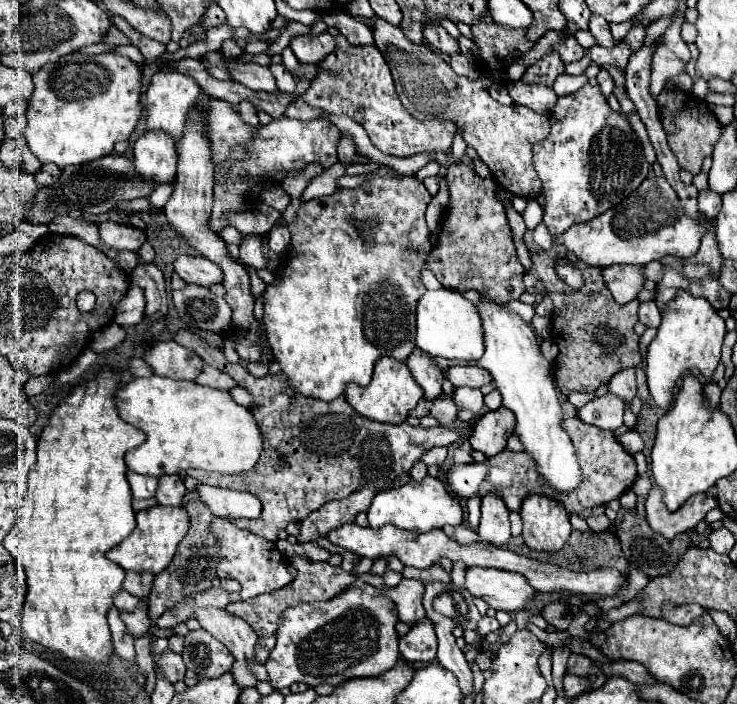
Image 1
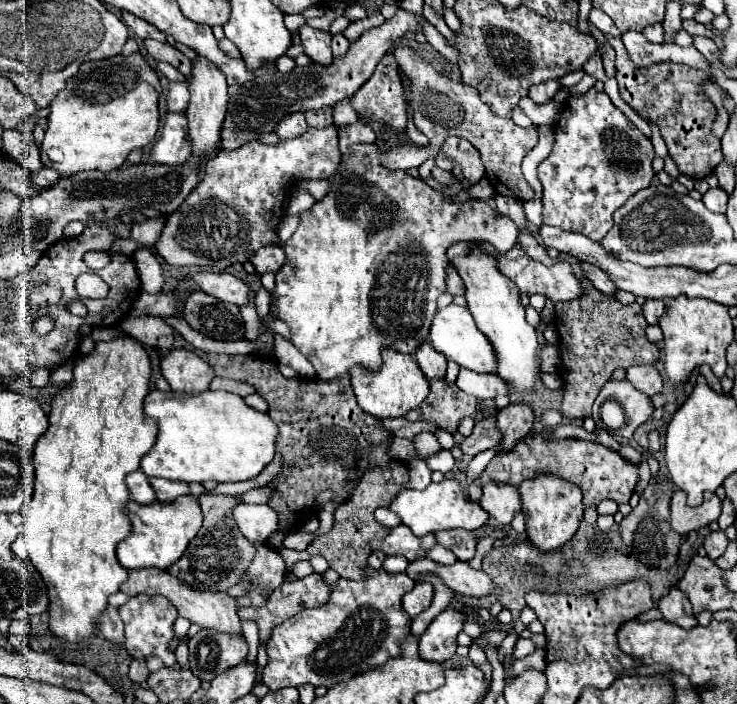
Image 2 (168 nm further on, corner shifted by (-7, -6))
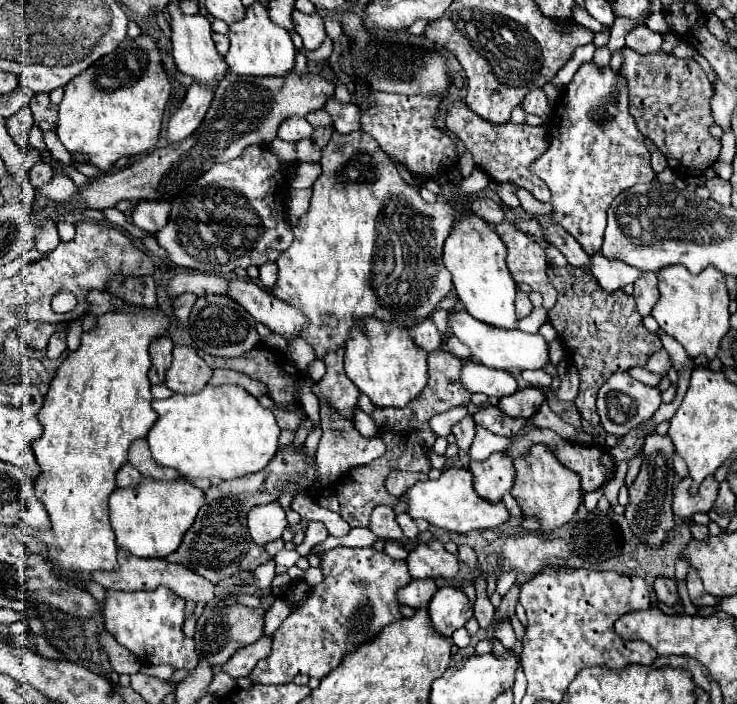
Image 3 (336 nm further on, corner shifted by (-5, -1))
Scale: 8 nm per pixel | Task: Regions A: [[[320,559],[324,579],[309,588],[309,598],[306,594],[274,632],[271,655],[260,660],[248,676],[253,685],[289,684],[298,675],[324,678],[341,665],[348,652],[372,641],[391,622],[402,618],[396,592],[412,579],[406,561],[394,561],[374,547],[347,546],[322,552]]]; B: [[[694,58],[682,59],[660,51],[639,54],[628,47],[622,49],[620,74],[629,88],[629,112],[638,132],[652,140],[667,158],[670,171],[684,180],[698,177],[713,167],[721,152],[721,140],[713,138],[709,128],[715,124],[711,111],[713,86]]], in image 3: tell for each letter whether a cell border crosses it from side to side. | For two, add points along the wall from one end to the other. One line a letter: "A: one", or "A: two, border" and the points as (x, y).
A: one
B: one

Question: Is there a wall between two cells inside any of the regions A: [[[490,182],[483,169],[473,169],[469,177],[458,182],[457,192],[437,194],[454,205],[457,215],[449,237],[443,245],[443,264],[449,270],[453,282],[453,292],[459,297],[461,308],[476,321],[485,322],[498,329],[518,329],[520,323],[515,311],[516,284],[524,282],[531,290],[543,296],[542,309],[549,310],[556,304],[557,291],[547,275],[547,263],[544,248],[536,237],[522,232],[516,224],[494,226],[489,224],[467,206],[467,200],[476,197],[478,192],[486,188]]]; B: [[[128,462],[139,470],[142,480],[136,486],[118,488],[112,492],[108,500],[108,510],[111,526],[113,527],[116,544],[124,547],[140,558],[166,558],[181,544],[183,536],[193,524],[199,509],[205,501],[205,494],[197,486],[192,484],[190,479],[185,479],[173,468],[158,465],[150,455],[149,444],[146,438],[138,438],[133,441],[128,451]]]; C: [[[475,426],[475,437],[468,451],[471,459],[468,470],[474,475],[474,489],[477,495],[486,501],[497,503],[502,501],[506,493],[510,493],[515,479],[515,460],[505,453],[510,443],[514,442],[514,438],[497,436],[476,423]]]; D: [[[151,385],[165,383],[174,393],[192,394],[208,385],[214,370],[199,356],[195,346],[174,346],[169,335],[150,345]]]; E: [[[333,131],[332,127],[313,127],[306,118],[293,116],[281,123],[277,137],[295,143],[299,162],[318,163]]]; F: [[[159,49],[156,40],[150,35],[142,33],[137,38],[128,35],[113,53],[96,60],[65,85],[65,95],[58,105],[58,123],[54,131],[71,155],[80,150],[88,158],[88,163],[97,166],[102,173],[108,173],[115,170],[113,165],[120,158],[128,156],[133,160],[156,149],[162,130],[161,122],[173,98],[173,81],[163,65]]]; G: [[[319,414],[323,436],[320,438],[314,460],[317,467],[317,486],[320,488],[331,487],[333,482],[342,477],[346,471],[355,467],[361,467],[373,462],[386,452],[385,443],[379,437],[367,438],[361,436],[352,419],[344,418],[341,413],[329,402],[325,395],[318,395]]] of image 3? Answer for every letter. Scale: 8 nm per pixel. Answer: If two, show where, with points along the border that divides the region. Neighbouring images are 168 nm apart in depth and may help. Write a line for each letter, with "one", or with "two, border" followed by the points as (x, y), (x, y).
A: two, border (497, 226), (497, 235), (506, 248), (505, 262), (507, 269), (516, 283)
B: two, border (181, 476), (174, 480), (157, 480), (150, 476), (142, 477)
C: two, border (504, 452), (494, 451), (484, 459), (471, 459)
D: two, border (174, 346), (171, 350), (171, 362), (165, 373), (165, 382)
E: two, border (314, 127), (308, 137), (301, 138), (295, 143)
F: one
G: one

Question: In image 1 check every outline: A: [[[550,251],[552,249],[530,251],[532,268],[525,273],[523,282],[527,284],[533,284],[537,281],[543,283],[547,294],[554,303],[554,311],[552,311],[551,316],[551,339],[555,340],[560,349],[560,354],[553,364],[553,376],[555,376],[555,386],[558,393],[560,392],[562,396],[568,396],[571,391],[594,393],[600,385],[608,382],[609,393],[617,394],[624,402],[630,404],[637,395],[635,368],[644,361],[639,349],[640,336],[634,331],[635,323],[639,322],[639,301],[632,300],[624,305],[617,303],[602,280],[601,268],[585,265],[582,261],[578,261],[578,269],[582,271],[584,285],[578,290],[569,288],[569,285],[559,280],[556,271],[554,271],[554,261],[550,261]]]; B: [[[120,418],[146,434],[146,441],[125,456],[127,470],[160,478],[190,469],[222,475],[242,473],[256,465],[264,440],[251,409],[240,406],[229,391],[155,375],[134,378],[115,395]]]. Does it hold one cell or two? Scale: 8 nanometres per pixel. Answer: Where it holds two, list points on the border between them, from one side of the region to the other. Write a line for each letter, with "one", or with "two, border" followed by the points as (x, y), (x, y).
A: two, border (635, 367), (628, 366), (619, 370), (608, 382)
B: one

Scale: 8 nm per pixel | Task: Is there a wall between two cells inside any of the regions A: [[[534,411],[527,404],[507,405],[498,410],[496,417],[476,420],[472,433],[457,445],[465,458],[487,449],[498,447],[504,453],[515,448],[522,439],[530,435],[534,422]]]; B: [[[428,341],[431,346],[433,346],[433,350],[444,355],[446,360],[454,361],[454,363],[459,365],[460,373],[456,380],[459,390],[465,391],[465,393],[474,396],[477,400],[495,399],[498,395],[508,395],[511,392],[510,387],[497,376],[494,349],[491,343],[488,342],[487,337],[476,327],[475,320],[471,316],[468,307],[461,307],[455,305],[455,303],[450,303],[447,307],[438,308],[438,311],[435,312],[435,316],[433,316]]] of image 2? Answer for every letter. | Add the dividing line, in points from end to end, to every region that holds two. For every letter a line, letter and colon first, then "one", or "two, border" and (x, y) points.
A: two, border (496, 417), (495, 424), (500, 432), (498, 446)
B: two, border (460, 368), (470, 368), (477, 372), (495, 373)

